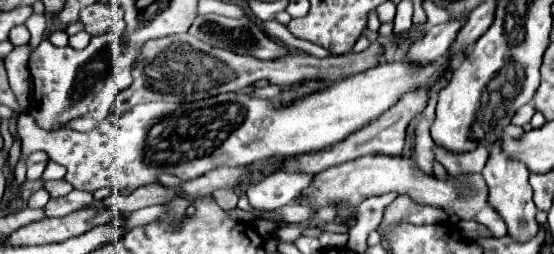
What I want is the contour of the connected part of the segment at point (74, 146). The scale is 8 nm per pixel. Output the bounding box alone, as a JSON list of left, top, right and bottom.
[17,57,447,195]

